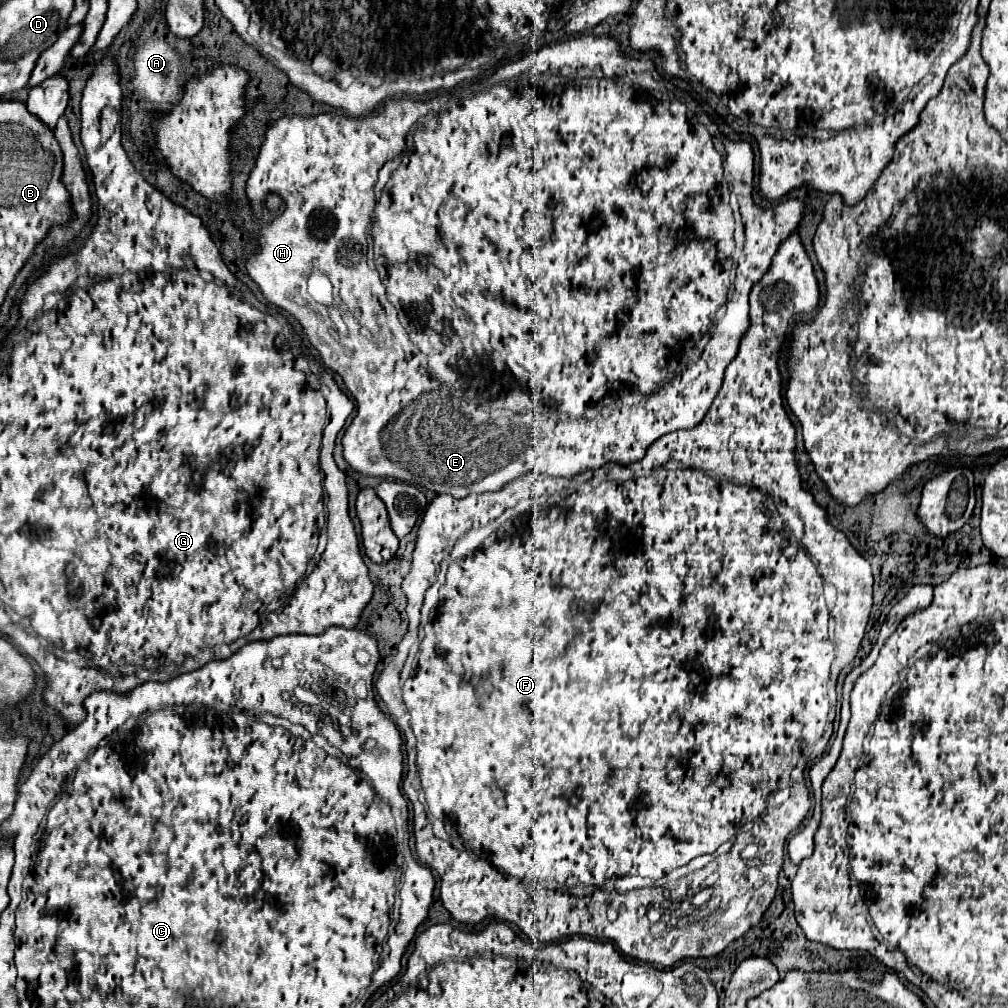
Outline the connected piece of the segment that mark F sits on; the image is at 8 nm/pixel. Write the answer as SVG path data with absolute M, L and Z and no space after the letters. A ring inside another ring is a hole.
M794 232L794 234L792 234L792 236L790 236L790 238L788 238L788 240L786 240L786 242L784 242L784 244L782 244L782 246L780 246L780 250L778 250L778 254L776 254L776 256L774 256L774 260L772 260L772 266L770 266L770 270L768 270L768 272L766 272L766 276L764 276L764 278L762 278L762 280L760 280L760 282L758 282L758 284L756 284L756 286L754 286L754 288L752 288L752 292L750 292L750 322L752 322L752 326L750 326L750 330L748 330L748 332L746 332L746 334L744 334L744 338L742 338L742 342L740 342L740 350L738 350L738 354L736 354L736 358L734 358L734 360L732 360L732 362L730 362L730 364L728 364L728 368L726 368L726 374L724 374L724 384L722 384L722 388L720 388L720 392L718 392L718 396L716 396L716 398L714 398L714 402L712 402L712 406L710 406L710 410L708 410L708 412L707 412L707 413L706 413L706 415L705 415L705 416L704 416L704 418L703 418L703 420L702 420L702 422L700 422L700 424L698 424L698 426L696 426L696 428L692 428L692 430L676 430L676 432L670 432L670 434L666 434L666 436L662 436L662 438L660 438L660 440L656 440L656 442L654 442L654 444L652 444L652 446L650 446L650 448L648 448L648 454L646 454L646 456L644 456L644 458L642 458L642 462L636 462L636 471L637 471L637 470L644 470L644 471L645 471L645 470L646 470L646 471L647 471L647 470L649 470L649 471L650 471L650 470L652 470L652 472L650 472L650 474L644 474L644 476L637 476L637 475L636 475L636 473L638 473L638 472L636 472L636 471L635 471L635 469L634 469L634 466L635 466L635 464L633 464L633 467L632 467L632 464L631 464L631 469L632 469L632 470L633 470L633 472L634 472L634 476L632 476L632 478L618 478L618 476L616 476L616 474L614 474L614 470L616 470L616 468L612 468L612 466L604 466L604 468L600 468L600 470L596 470L596 472L592 472L592 476L588 476L588 482L570 482L570 480L564 480L564 478L552 478L552 480L547 480L547 479L548 479L548 478L547 478L547 476L546 476L546 475L542 475L542 474L536 474L536 473L535 473L535 472L529 472L529 473L528 473L528 474L525 474L525 475L524 475L524 476L522 476L522 478L518 478L518 480L514 480L514 482L510 482L510 484L506 484L506 486L504 486L504 488L502 488L502 490L496 490L496 492L484 492L484 494L478 494L478 496L474 496L474 494L472 494L472 496L466 496L466 498L464 498L464 499L461 499L461 500L457 500L457 499L456 499L456 498L452 498L452 496L450 496L450 494L440 494L440 496L436 496L436 498L434 498L434 500L432 500L432 502L430 502L430 506L428 506L428 508L426 508L426 514L424 514L424 518L422 518L422 524L420 524L420 530L418 530L418 538L416 538L416 548L414 548L414 552L412 552L412 568L410 568L410 574L408 574L408 576L410 576L410 584L406 584L406 578L404 578L404 584L402 584L402 586L404 586L404 588L402 588L402 590L404 590L404 594L406 594L406 598L408 598L408 606L406 606L406 614L408 614L408 621L409 621L409 625L408 625L408 632L406 632L406 636L404 636L404 640L402 640L402 642L400 642L400 644L398 644L398 654L396 654L396 656L394 656L394 658L390 658L390 660L388 660L388 662L386 662L386 668L384 668L384 672L382 672L382 674L380 674L380 678L378 678L378 682L376 682L376 692L378 692L378 694L380 694L380 698L382 698L382 700L384 700L384 704L386 704L386 708L388 708L388 714L390 714L390 716L392 716L392 720L394 720L394 724L396 724L396 726L398 726L398 728L400 728L400 730L402 730L402 732L404 732L404 738L406 738L406 758L408 758L408 774L406 774L406 778L404 778L404 782L402 782L402 788L404 788L404 792L406 792L406 796L408 796L408 798L410 798L410 802L412 802L412 808L414 808L414 838L416 838L416 852L418 852L418 858L420 858L420 860L422 860L422 862L424 862L424 864L428 864L428 866L430 866L430 868L434 868L434 870L436 870L436 872L438 872L438 874L440 874L440 878L442 878L442 884L440 884L440 898L442 898L442 904L444 904L444 908L446 908L446 910L448 910L448 912L450 912L450 914L452 914L452 918L456 918L456 920L458 920L458 922L466 922L466 924L478 924L478 922L482 922L482 920L498 920L498 922L512 922L512 924L516 924L516 926L518 926L518 928L520 928L520 930L522 930L522 932L524 932L524 934L526 934L526 936L528 936L528 938L530 938L530 940L532 940L532 942L552 942L552 940L558 940L558 938L566 938L566 936L590 936L590 938L598 938L598 940L612 940L612 942L616 942L616 944L618 944L618 948L620 948L620 950L622 950L622 952L624 952L624 954L628 954L628 956L632 956L632 958L636 958L636 960L642 960L642 962L650 962L650 964L660 964L660 966L666 966L666 968L670 968L670 966L674 966L674 964L676 964L676 962L680 962L680 960L684 960L684 958L710 958L710 956L716 956L716 954L720 954L720 952L722 952L722 950L724 950L724 948L726 948L726 946L728 946L728 944L730 944L730 942L732 942L732 940L736 940L736 938L740 938L740 936L742 936L742 934L746 934L746 932L748 932L748 930L750 930L750 928L752 928L752 926L756 926L756 924L758 924L758 922L760 922L760 918L762 918L762 914L764 914L764 912L766 912L766 908L768 908L768 906L770 906L770 902L772 902L772 898L774 898L774 894L776 894L776 886L778 886L778 872L780 872L780 870L782 870L782 856L784 856L784 842L786 842L786 836L788 836L788 834L792 834L792 832L794 832L794 830L798 830L798 828L800 828L800 824L802 824L802 820L804 820L804 818L806 818L806 814L808 814L808 810L810 810L810 807L811 807L811 800L810 800L810 796L809 796L809 792L808 792L808 789L807 789L807 786L806 786L806 784L805 784L805 780L804 780L804 771L805 771L805 769L806 769L806 766L807 766L807 763L808 763L808 762L809 762L809 761L810 761L810 760L811 760L811 758L812 758L812 756L811 756L811 755L810 755L810 754L809 754L809 753L810 753L810 752L812 752L812 753L813 753L813 750L810 750L810 748L815 748L815 747L825 747L825 749L826 749L826 748L827 748L827 746L828 746L828 744L829 744L829 740L830 740L830 738L831 738L831 736L832 736L832 734L833 734L833 723L834 723L834 720L835 720L835 716L836 716L836 701L837 701L837 694L836 694L836 685L837 685L837 680L838 680L838 677L839 677L839 674L840 674L840 672L841 672L841 671L842 671L842 669L843 669L843 668L844 668L844 667L845 667L845 666L846 666L846 665L847 665L847 664L848 664L848 663L851 663L851 662L853 662L853 661L854 661L854 659L855 659L855 657L856 657L856 655L857 655L857 653L858 653L858 650L859 650L859 647L860 647L860 642L862 642L862 638L864 638L864 630L866 630L866 624L868 624L868 618L870 618L870 608L872 608L872 582L874 582L874 576L872 576L872 566L870 566L870 562L868 562L868 560L866 560L866 558L864 558L864 556L862 556L862 554L860 554L860 552L858 552L858 550L856 550L856 548L854 548L854 546L852 546L852 545L851 545L851 543L850 543L850 540L848 540L848 538L846 538L846 535L845 535L845 534L844 534L844 532L842 532L842 530L836 530L836 528L834 528L834 526L832 526L832 524L830 524L830 518L828 518L828 514L826 514L826 511L825 511L825 510L824 510L824 509L823 509L823 508L821 508L821 507L820 507L820 506L819 506L819 505L818 505L818 504L817 504L817 503L816 503L816 500L814 500L814 496L812 496L812 494L810 494L810 492L806 492L806 490L804 490L804 488L802 488L802 482L800 482L800 474L798 474L798 468L796 468L796 460L794 460L794 446L796 446L796 442L794 442L794 426L792 426L792 422L790 422L790 416L788 416L788 414L786 414L786 410L784 410L784 404L782 404L782 374L780 374L780 368L778 368L778 360L780 360L780 354L782 354L782 346L784 346L784 344L786 344L786 338L788 338L788 332L790 332L790 322L792 322L792 320L794 320L794 318L796 318L796 316L800 316L800 314L810 314L810 312L812 312L812 310L816 310L816 306L818 306L818 302L820 302L820 286L818 286L818 278L816 278L816 274L814 274L814 268L812 268L812 260L810 260L810 256L808 256L808 252L806 252L806 248L804 248L804 244L802 244L802 240L800 240L800 234L798 234L798 232ZM780 503L782 503L782 504L786 504L786 506L790 506L790 515L787 515L787 517L782 517L782 516L780 516L780 512L778 512L778 510L776 510L776 504L780 504ZM416 645L417 645L417 646L418 646L418 648L419 648L419 649L418 649L418 652L417 652L417 654L416 654L416 657L415 657L415 659L414 659L414 661L413 661L413 663L412 663L412 667L413 667L413 674L412 674L412 675L411 675L411 676L410 676L410 680L406 680L406 684L404 684L404 701L403 701L403 697L402 697L402 687L403 687L403 685L401 685L401 684L400 684L400 678L401 678L401 672L402 672L402 666L404 666L404 665L405 665L405 661L406 661L406 659L407 659L407 657L408 657L408 655L409 655L409 652L410 652L410 651L411 651L411 648L412 648L412 647L414 647L414 646L416 646ZM418 784L420 784L420 785L421 785L421 787L422 787L422 791L423 791L423 792L424 792L424 797L425 797L425 800L426 800L426 803L427 803L427 806L428 806L428 807L426 807L426 804L424 804L424 800L422 800L422 798L420 798L420 790L418 790ZM428 817L429 817L429 819L430 819L430 820L431 820L431 824L432 824L432 821L442 821L442 822L444 822L444 826L446 826L446 832L448 832L448 834L450 834L450 836L452 836L452 838L458 838L458 840L462 840L462 844L464 844L464 846L465 846L465 848L464 848L464 849L467 849L467 850L460 850L460 848L458 848L458 847L455 847L455 846L454 846L454 845L453 845L453 844L450 844L450 843L451 843L451 841L452 841L452 839L451 839L451 838L450 838L450 839L448 839L448 841L450 841L450 842L446 842L446 840L440 840L440 838L436 838L436 836L434 836L434 834L432 834L432 828L430 828L430 820L428 820ZM750 842L754 842L754 844L756 844L756 846L758 846L758 854L756 854L756 856L754 856L754 858L750 858L750 860L742 860L742 856L740 856L740 852L742 852L742 850L744 850L744 848L746 848L746 846L748 846L748 844L750 844ZM702 872L704 872L704 876L708 876L708 874L714 874L714 876L712 876L712 884L710 884L710 886L708 886L708 890L710 890L710 896L708 896L708 900L706 900L706 902L704 902L704 904L702 904L702 906L701 906L701 907L700 907L700 908L698 908L698 906L694 906L694 910L692 910L692 912L694 912L694 914L692 914L692 912L690 912L690 920L688 920L688 922L680 922L680 924L678 924L678 928L674 928L674 934L664 934L664 936L662 936L662 938L656 938L656 940L654 940L654 942L648 942L648 938L650 938L650 934L652 934L652 930L650 930L650 928L652 928L652 924L650 924L650 920L648 920L648 918L646 918L646 910L644 910L644 914L640 914L640 906L645 906L645 907L648 907L648 905L649 905L649 906L650 906L650 905L652 905L652 904L656 904L656 903L658 903L658 902L657 902L657 901L661 901L661 902L663 902L663 901L662 901L662 899L664 899L664 900L666 900L666 897L664 897L664 895L663 895L663 893L664 893L664 891L665 891L665 889L666 889L666 887L668 887L668 886L669 886L669 902L670 902L670 900L671 900L671 901L673 901L673 900L674 900L674 898L673 898L673 897L672 897L672 896L673 896L673 895L674 895L674 896L675 896L675 894L676 894L676 896L677 896L677 897L676 897L676 899L677 899L677 898L682 898L682 899L684 899L684 898L686 898L686 896L688 896L688 876L690 876L690 874L689 874L689 873L691 873L691 874L702 874ZM528 878L536 878L536 880L554 880L554 882L530 882L530 880L528 880ZM578 884L588 884L588 896L586 896L586 898L576 898L576 896L570 896L570 894L556 894L556 891L560 891L560 892L561 892L561 893L562 893L562 892L563 892L563 890L564 890L564 891L565 891L565 890L567 890L567 889L569 889L569 888L567 888L567 887L565 887L565 886L578 886Z

